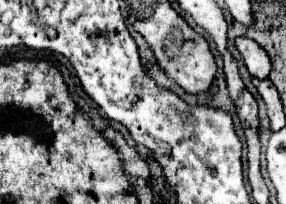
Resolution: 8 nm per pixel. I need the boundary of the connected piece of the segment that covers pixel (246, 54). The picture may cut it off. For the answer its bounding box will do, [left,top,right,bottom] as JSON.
[234,37,270,79]

